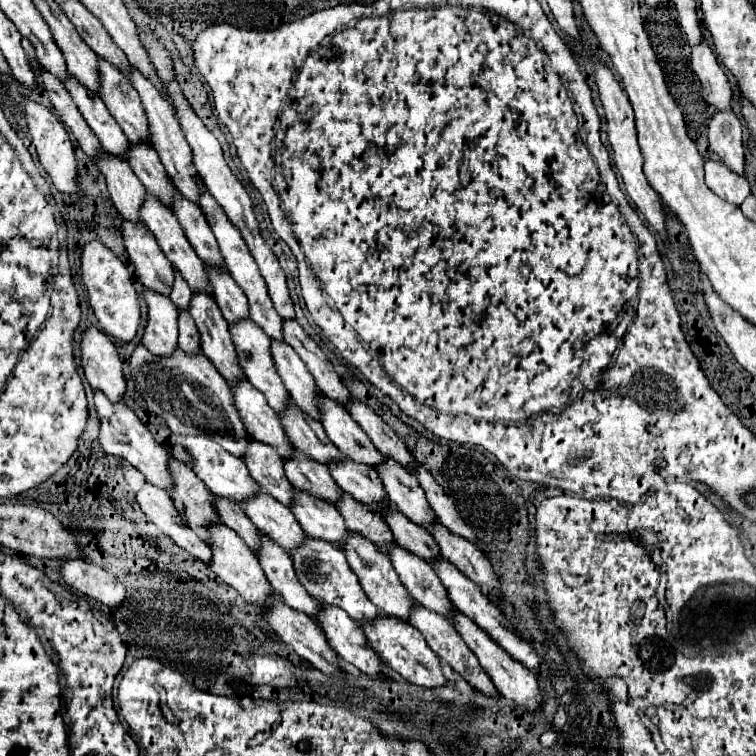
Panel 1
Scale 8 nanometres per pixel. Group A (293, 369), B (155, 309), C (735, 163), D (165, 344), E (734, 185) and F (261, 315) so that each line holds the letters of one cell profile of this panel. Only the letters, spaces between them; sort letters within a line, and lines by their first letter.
A
B D
C
E
F

